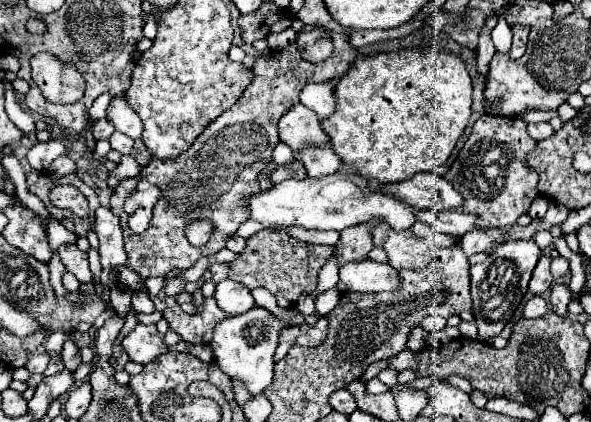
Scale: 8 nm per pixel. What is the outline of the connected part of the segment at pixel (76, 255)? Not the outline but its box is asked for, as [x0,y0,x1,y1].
[58,244,92,284]

